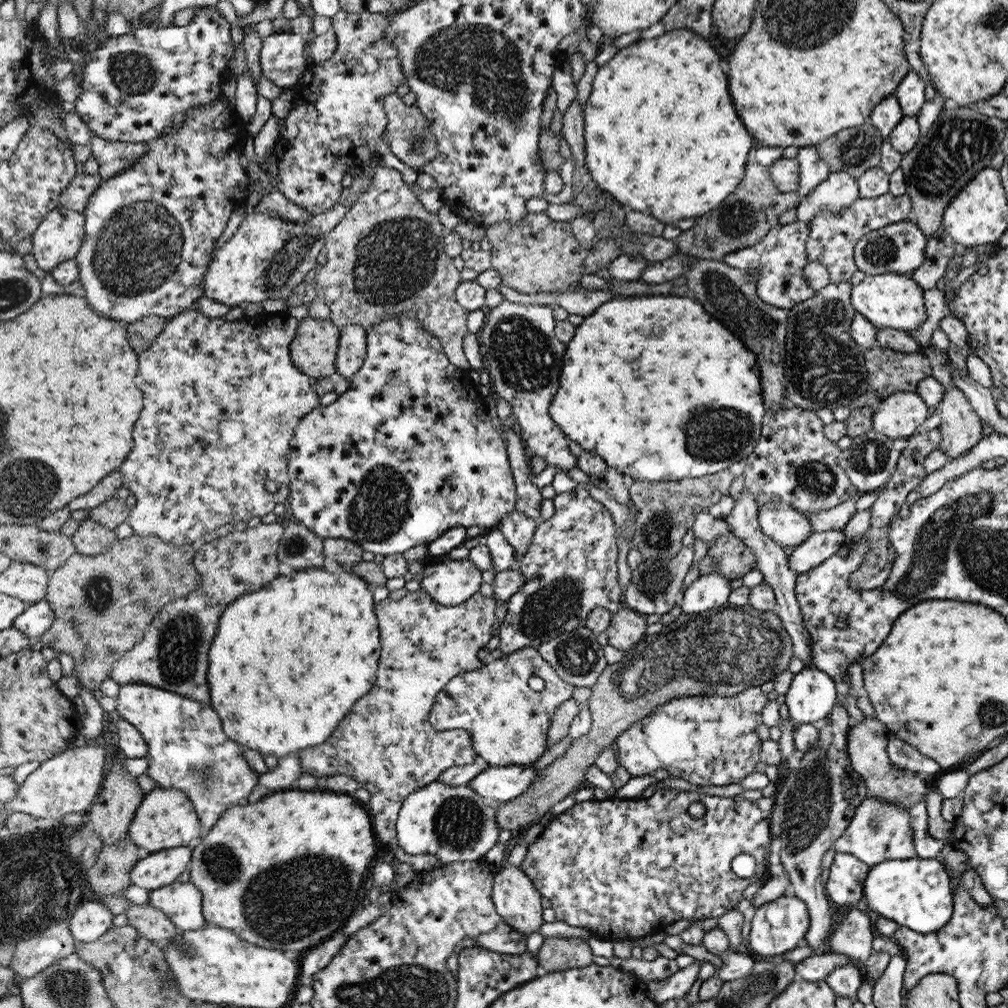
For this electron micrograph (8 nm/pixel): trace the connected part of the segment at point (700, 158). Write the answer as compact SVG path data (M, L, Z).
M681 28L664 33L649 41L638 41L632 46L622 49L612 60L601 68L599 75L593 80L592 90L586 104L583 106L583 129L585 140L585 167L598 189L616 198L620 204L630 206L632 210L648 212L665 224L676 224L683 218L697 218L717 208L724 199L741 185L745 176L746 154L752 148L752 135L746 132L740 122L730 94L728 94L728 78L720 68L720 56L712 50L706 40L700 38L693 30Z

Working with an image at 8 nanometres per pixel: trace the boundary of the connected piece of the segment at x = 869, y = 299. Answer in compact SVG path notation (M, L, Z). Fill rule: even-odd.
M910 274L866 275L864 279L851 288L850 302L866 320L878 328L893 328L910 334L911 330L922 326L927 319L927 310L924 307L924 288L913 279Z

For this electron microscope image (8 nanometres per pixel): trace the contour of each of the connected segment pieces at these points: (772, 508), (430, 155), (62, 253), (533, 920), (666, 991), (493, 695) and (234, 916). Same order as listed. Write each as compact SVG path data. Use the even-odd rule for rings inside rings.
M770 501L764 503L758 507L758 514L758 523L760 523L762 533L770 539L774 539L782 548L792 546L792 548L797 549L814 532L810 520L806 519L802 511L797 511L785 502Z
M396 93L383 98L383 105L386 106L389 119L385 133L392 154L420 172L424 164L432 162L438 156L437 138L429 127L431 122L418 110L416 104L406 105Z
M58 207L32 238L33 256L43 270L52 272L81 252L87 239L87 216L70 207Z
M504 863L496 868L498 882L493 882L493 902L498 902L497 914L510 922L518 933L530 935L541 929L542 896L530 876L522 868Z
M694 962L685 968L679 968L672 976L649 984L651 998L658 1003L684 997L699 976L700 965Z
M526 647L490 660L482 670L454 677L446 684L446 690L437 694L438 702L433 704L434 714L429 714L429 718L434 718L438 730L468 730L474 752L490 767L532 765L549 748L546 733L550 718L564 700L572 698L574 687L558 676L536 648ZM532 676L544 680L544 690L530 688L528 680Z
M315 789L314 792L300 792L292 790L280 794L266 796L264 800L258 800L248 806L234 806L226 810L226 818L214 825L214 830L210 830L203 835L202 842L193 848L192 860L189 862L188 881L194 884L194 887L201 891L204 896L204 905L202 911L205 914L205 920L216 924L219 927L226 927L233 930L241 939L256 946L265 947L269 950L290 950L301 955L305 951L322 945L334 932L340 932L344 922L354 910L354 904L358 900L358 890L362 886L362 880L366 872L370 870L370 864L374 862L376 856L376 838L372 832L373 822L370 822L370 816L362 806L358 806L352 796L348 794L337 794L329 790Z

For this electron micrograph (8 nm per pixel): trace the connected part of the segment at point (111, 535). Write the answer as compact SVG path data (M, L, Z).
M91 515L81 523L79 531L72 537L79 552L90 556L108 552L119 540L115 529L103 526Z

